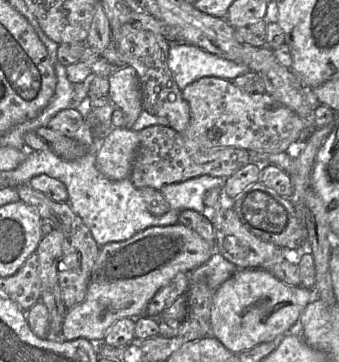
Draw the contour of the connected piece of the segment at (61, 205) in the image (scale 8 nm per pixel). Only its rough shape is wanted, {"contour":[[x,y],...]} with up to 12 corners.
{"contour":[[29,184],[19,200],[63,235],[58,285],[66,309],[84,301],[100,246],[67,202]]}

